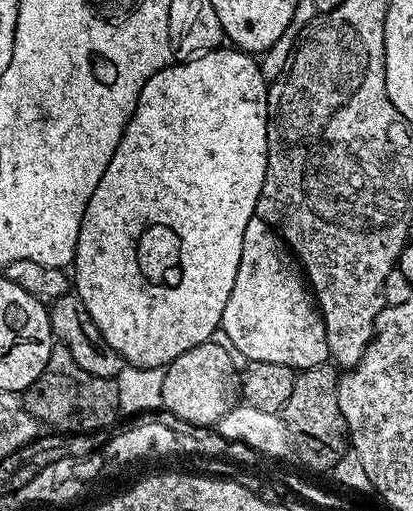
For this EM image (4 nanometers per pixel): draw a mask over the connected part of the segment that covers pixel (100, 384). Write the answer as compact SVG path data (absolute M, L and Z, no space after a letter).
M62 344L52 345L47 370L41 372L38 380L25 391L22 400L27 405L27 410L38 422L44 427L52 426L50 429L55 432L87 434L94 430L106 430L113 427L115 417L120 417L121 414L114 381L109 378L98 378L85 372L85 368L79 368L77 360L73 360L73 352L69 352L69 348L65 348Z

